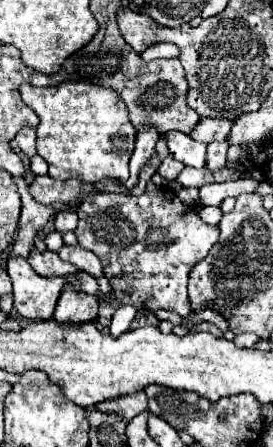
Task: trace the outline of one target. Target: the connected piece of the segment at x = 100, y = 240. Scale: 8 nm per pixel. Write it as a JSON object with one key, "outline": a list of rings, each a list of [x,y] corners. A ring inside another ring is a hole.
{"outline":[[[158,187],[158,193],[146,191],[142,197],[96,193],[86,197],[76,213],[80,217],[74,231],[78,245],[102,259],[104,277],[110,281],[110,303],[104,303],[98,313],[98,321],[104,327],[110,325],[112,315],[124,305],[150,311],[172,309],[182,317],[192,313],[186,287],[188,275],[218,241],[220,229],[216,225],[206,225],[196,209],[184,205],[168,187]],[[150,229],[164,229],[168,245],[148,245]]]}

